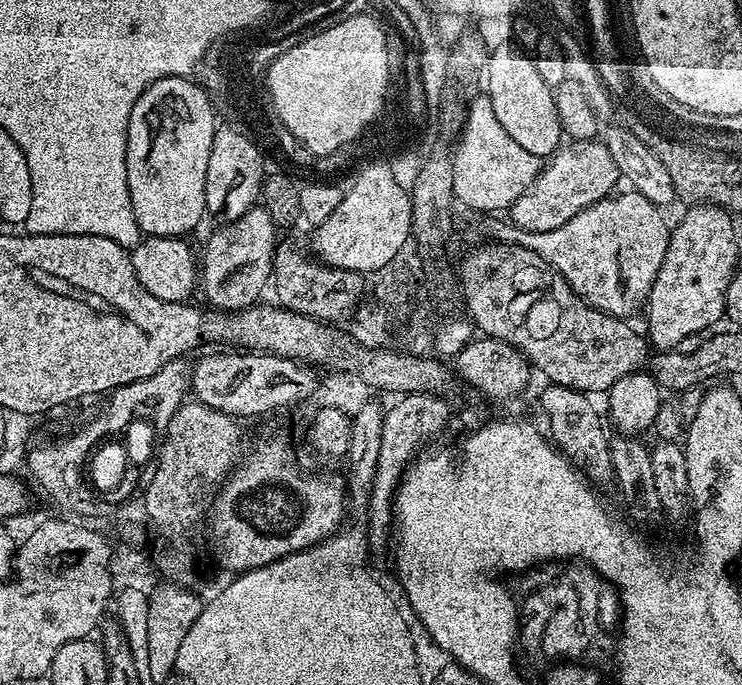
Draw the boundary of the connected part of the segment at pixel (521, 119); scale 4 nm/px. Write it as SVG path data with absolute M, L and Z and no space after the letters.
M519 47L491 49L486 69L488 88L486 94L494 106L494 118L502 122L502 130L530 154L547 158L560 147L562 133L558 122L558 110L554 110L552 89L542 82L534 66L532 56L525 54Z

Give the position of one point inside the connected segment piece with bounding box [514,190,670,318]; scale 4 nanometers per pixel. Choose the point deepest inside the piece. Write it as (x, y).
(610, 253)

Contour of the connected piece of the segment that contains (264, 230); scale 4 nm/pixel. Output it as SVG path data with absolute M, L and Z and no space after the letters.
M257 206L255 208L251 208L249 212L246 214L242 214L242 218L238 218L237 220L229 220L227 222L221 223L220 228L216 228L212 233L208 236L208 245L204 248L204 260L202 256L202 267L198 272L198 280L202 285L202 292L204 288L204 296L209 300L207 303L211 305L213 309L222 311L222 312L241 312L243 308L251 308L253 305L257 303L261 299L260 295L264 292L264 287L269 287L270 281L272 280L272 259L274 258L274 254L276 253L276 246L278 243L278 237L276 237L276 233L278 233L278 227L275 222L271 220L270 214L267 213L267 210L263 206Z

